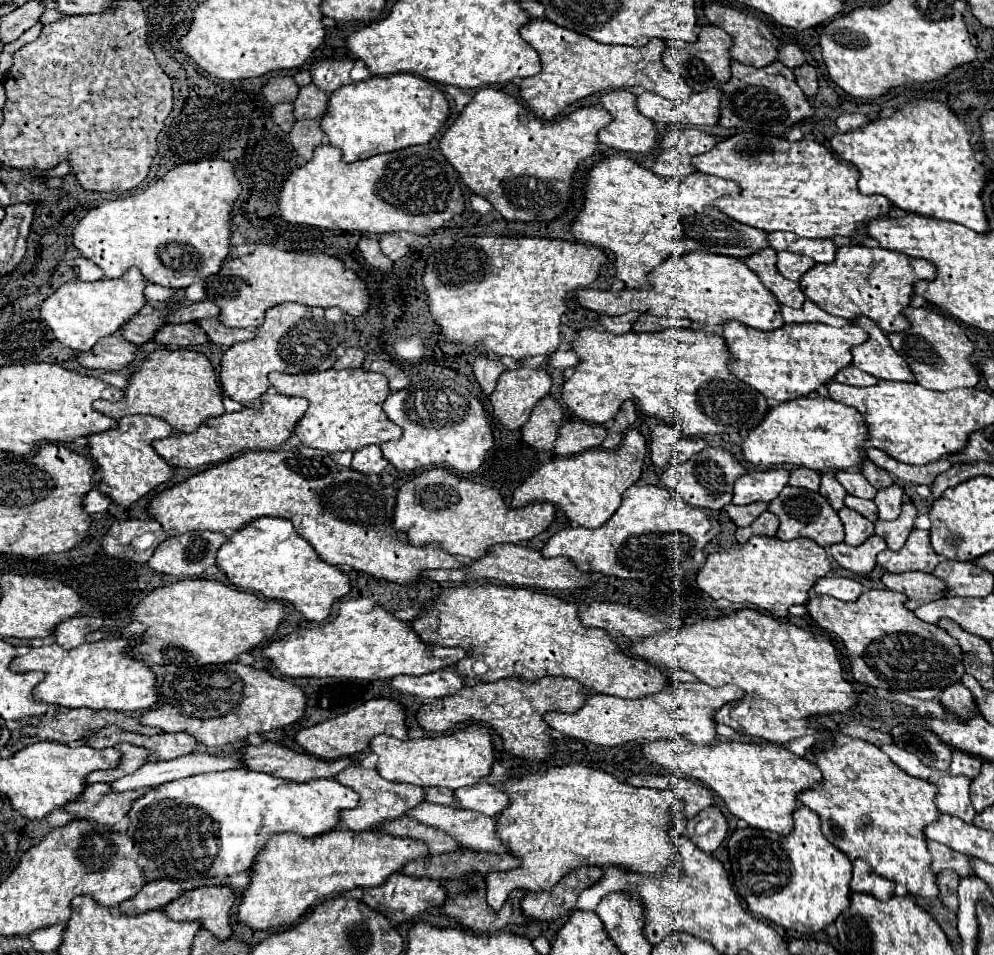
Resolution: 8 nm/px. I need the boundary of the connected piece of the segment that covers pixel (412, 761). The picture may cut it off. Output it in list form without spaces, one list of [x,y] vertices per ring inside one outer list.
[[[477,722],[469,724],[463,730],[455,730],[453,734],[425,736],[419,740],[399,740],[381,734],[373,738],[371,750],[379,756],[377,772],[389,782],[407,782],[417,786],[447,786],[453,790],[481,782],[481,778],[491,774],[491,766],[495,762],[491,730]]]

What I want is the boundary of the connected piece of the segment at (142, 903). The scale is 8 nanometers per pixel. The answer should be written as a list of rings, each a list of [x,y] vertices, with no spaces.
[[[169,878],[147,882],[145,888],[133,900],[125,900],[125,904],[121,904],[121,912],[127,916],[137,916],[149,910],[163,908],[165,904],[169,904],[169,900],[175,900],[181,894],[181,886]]]

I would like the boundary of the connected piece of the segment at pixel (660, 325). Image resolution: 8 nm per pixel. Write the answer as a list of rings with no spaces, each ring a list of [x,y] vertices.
[[[639,316],[637,322],[633,324],[633,332],[655,332],[655,330],[667,330],[667,328],[689,328],[691,322],[689,320],[677,320],[677,318],[669,318],[669,316]]]

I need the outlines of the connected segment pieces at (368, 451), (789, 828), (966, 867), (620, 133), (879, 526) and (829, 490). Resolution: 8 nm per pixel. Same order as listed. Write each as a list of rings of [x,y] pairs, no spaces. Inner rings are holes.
[[[365,446],[355,452],[351,466],[361,474],[379,474],[389,466],[389,460],[385,460],[379,446]]]
[[[671,738],[661,742],[645,742],[643,754],[647,760],[681,772],[721,796],[727,810],[749,826],[759,830],[771,830],[781,836],[793,832],[793,812],[799,808],[797,796],[823,782],[821,770],[791,754],[785,746],[775,744],[753,744],[753,742],[719,742],[711,746],[695,746],[683,738]]]
[[[929,842],[929,852],[933,854],[933,872],[953,870],[959,874],[959,878],[975,876],[975,870],[971,868],[971,862],[967,856],[961,856],[961,852],[953,852],[951,848],[945,848],[943,844]]]
[[[613,90],[601,96],[601,104],[613,114],[613,122],[599,132],[603,144],[637,154],[651,154],[655,150],[657,132],[653,120],[637,110],[637,94],[631,90]]]
[[[907,502],[907,504],[903,504],[901,516],[897,520],[891,520],[891,522],[877,520],[875,522],[875,534],[881,536],[887,542],[887,546],[897,552],[897,550],[903,548],[909,532],[913,530],[915,516],[917,516],[917,508]]]
[[[823,474],[821,476],[821,488],[819,488],[819,494],[823,498],[827,498],[827,502],[831,504],[833,510],[841,510],[845,504],[843,504],[843,498],[845,498],[845,488],[837,482],[835,474]]]

